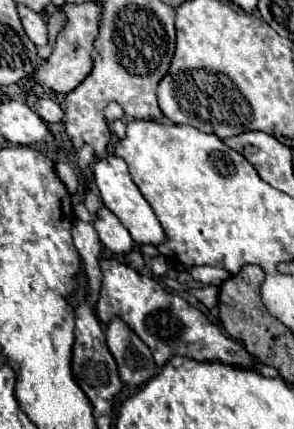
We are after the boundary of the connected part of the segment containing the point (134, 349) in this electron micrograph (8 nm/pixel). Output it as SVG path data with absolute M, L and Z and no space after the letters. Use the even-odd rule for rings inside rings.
M112 318L112 322L104 326L104 334L110 352L118 362L120 378L126 384L142 386L156 374L158 368L152 352L122 318Z

